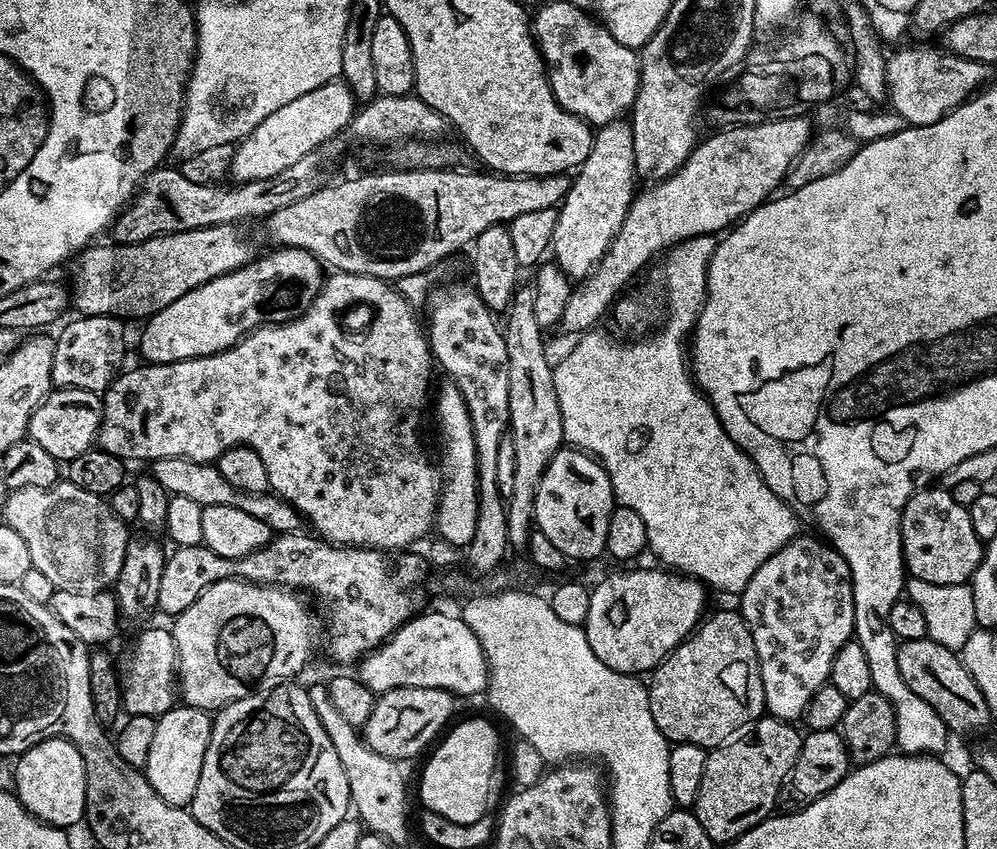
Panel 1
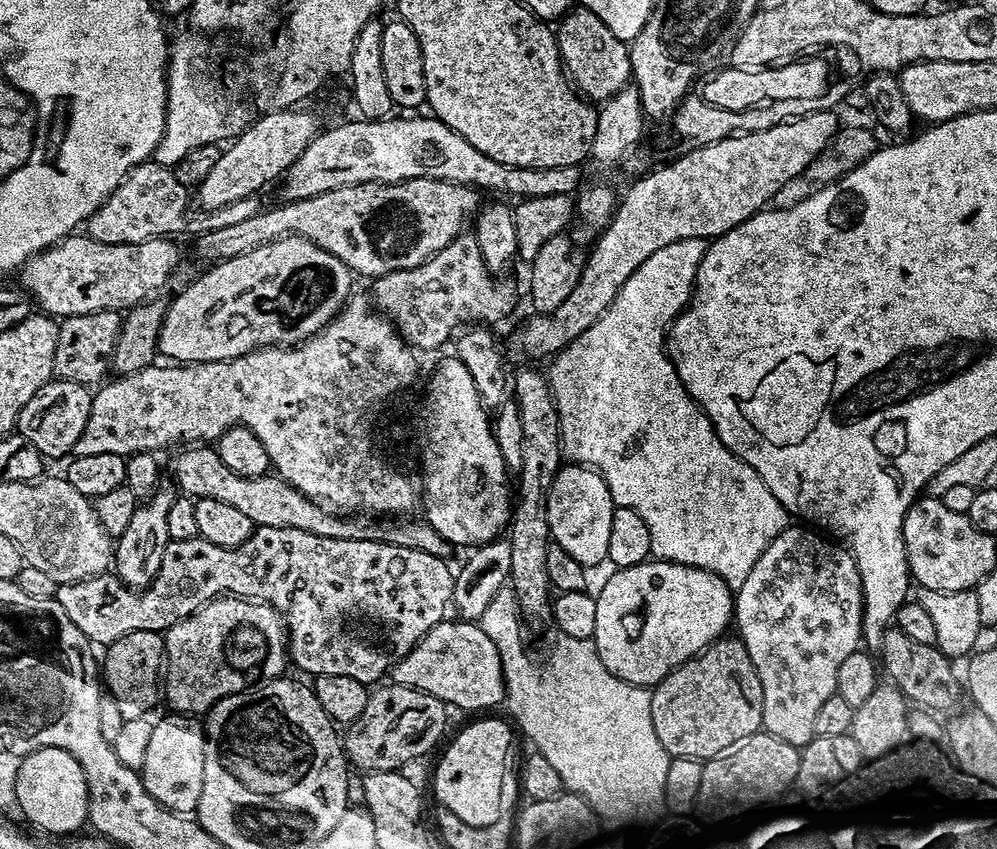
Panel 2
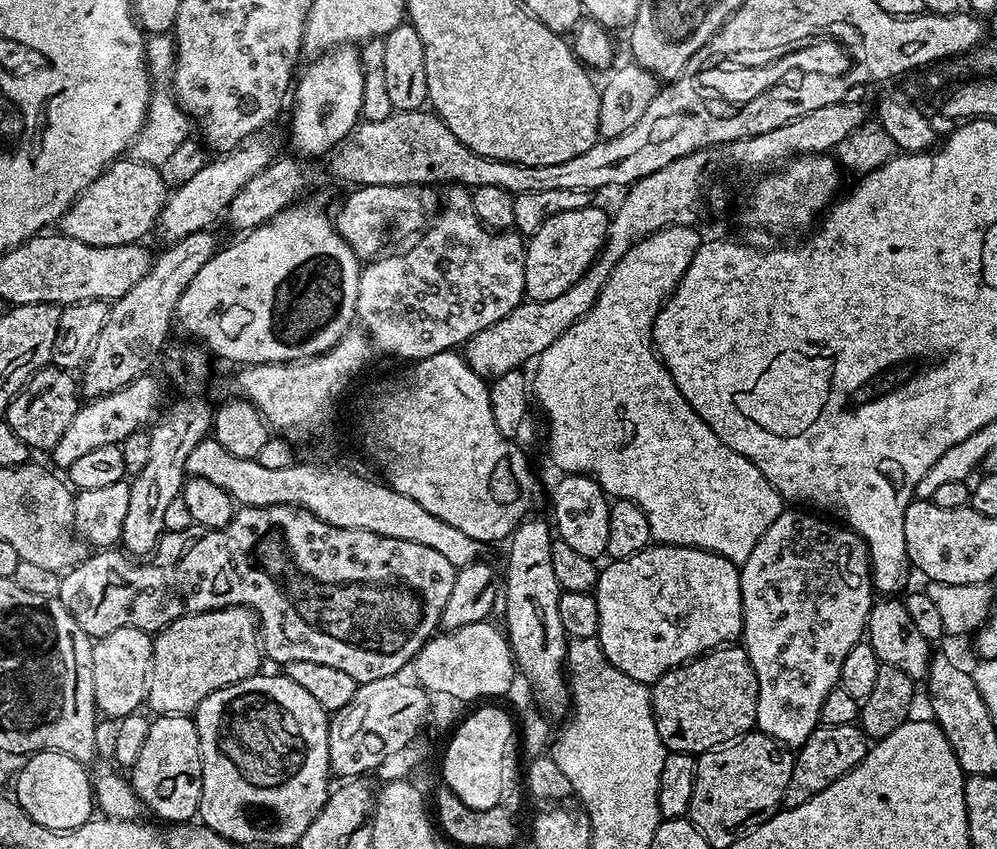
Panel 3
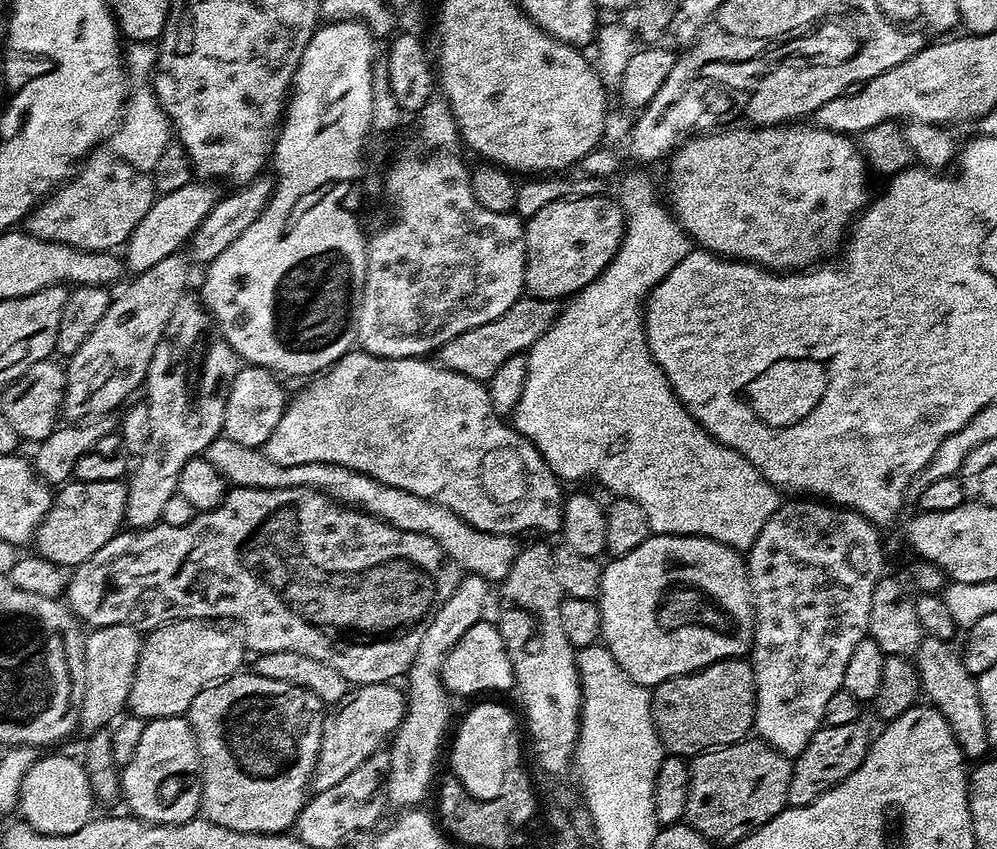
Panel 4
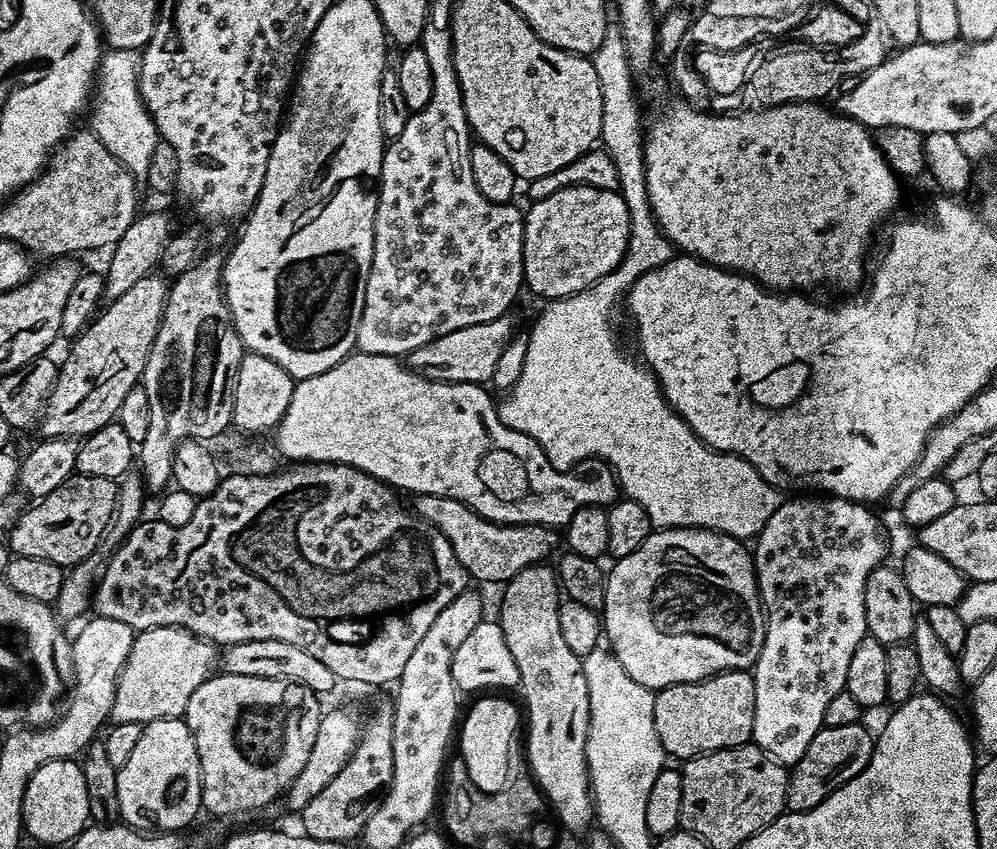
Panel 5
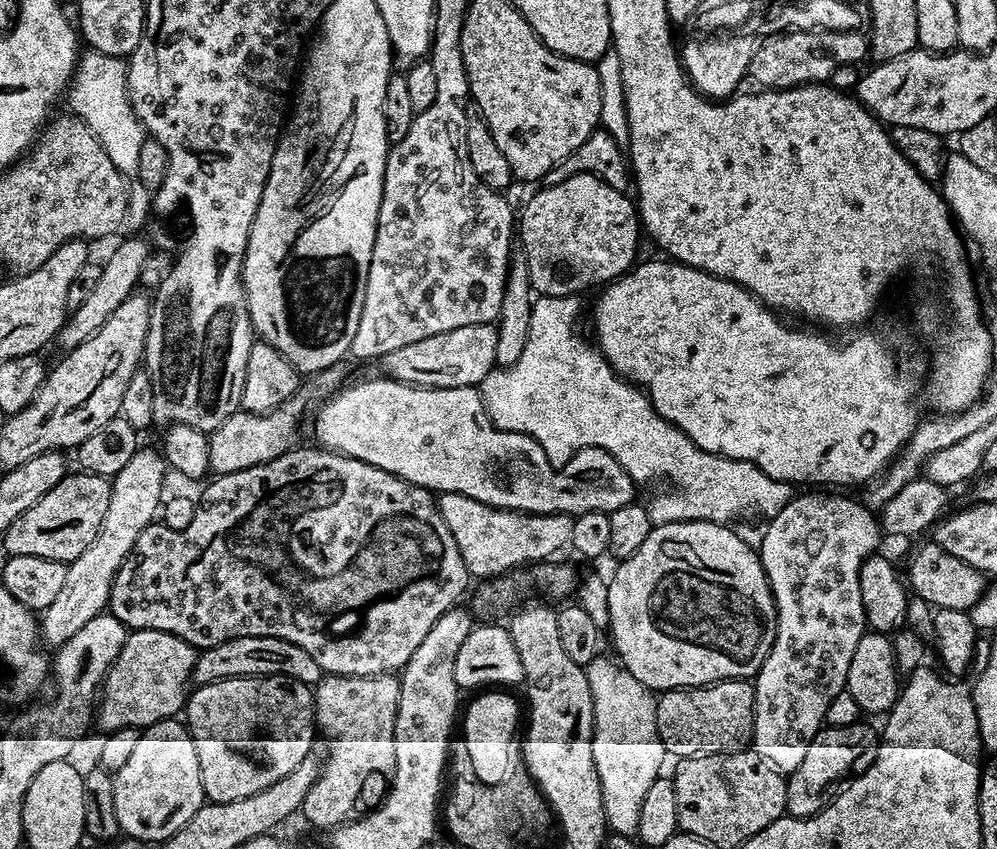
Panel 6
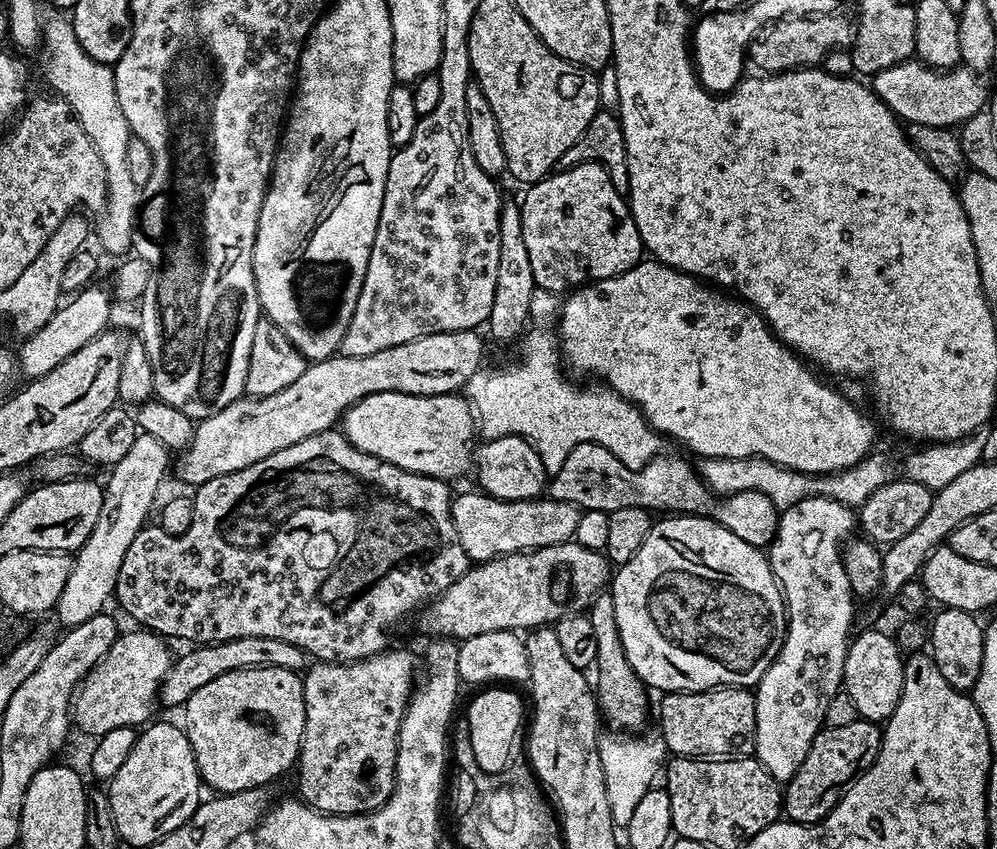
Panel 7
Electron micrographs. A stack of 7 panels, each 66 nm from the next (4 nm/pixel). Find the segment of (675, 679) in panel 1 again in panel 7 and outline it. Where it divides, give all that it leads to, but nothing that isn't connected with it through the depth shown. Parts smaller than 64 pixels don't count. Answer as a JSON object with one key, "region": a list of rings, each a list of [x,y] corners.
{"region":[[[710,688],[707,692],[670,692],[659,697],[660,700],[660,728],[659,735],[664,738],[664,747],[673,757],[691,756],[693,758],[735,758],[738,756],[752,756],[756,751],[756,698],[746,688]]]}

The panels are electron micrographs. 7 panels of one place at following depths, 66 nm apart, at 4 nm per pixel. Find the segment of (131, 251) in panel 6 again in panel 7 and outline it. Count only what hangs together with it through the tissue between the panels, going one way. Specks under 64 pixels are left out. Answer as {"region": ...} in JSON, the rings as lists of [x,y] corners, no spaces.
{"region":[[[98,284],[89,285],[83,291],[65,299],[50,318],[50,322],[46,322],[42,330],[38,330],[21,343],[24,345],[18,348],[19,371],[23,375],[25,372],[25,377],[28,378],[46,374],[54,370],[54,366],[66,362],[70,354],[77,353],[87,342],[100,336],[109,327],[108,320],[112,312],[110,300],[112,301],[111,293],[98,287]]]}

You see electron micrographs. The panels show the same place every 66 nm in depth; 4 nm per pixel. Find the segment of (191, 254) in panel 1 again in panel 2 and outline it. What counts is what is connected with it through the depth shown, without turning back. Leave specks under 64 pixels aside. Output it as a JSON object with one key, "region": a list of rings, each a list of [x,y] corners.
{"region":[[[87,234],[65,236],[59,244],[36,252],[18,270],[19,287],[27,292],[45,313],[53,318],[77,316],[90,312],[120,312],[145,303],[155,297],[156,292],[172,276],[172,271],[180,264],[180,248],[172,238],[157,238],[137,244],[107,244],[98,242]]]}

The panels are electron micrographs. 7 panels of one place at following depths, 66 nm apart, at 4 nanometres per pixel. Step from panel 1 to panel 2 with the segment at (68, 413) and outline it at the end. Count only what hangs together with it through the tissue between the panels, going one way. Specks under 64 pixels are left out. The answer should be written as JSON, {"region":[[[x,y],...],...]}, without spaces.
{"region":[[[53,378],[44,384],[16,415],[15,431],[26,442],[38,446],[38,450],[49,461],[59,456],[67,457],[72,451],[74,442],[86,430],[86,422],[92,413],[93,393],[85,385],[69,380]]]}

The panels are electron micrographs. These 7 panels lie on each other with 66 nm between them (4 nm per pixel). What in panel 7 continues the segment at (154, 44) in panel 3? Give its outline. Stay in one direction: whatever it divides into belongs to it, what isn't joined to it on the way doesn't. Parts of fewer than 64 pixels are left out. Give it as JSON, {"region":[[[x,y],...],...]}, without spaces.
{"region":[[[56,10],[49,11],[43,17],[43,48],[48,55],[48,84],[52,87],[49,89],[72,107],[82,130],[86,130],[90,142],[94,142],[94,150],[98,150],[102,166],[106,166],[108,203],[99,217],[100,244],[110,255],[123,257],[133,251],[132,233],[138,227],[138,209],[142,201],[141,193],[134,186],[126,163],[126,146],[132,141],[133,135],[128,131],[126,114],[122,114],[122,106],[118,106],[114,71],[109,65],[90,58],[90,54],[82,50],[72,29],[71,19]]]}

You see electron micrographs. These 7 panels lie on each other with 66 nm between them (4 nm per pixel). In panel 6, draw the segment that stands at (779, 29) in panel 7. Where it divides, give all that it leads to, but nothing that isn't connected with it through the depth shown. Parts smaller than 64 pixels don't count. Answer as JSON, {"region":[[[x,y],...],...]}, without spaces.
{"region":[[[791,30],[771,35],[771,40],[764,41],[758,48],[754,48],[750,61],[749,75],[754,78],[757,85],[768,90],[782,88],[796,88],[798,85],[810,83],[823,83],[829,81],[834,71],[845,64],[857,65],[861,59],[869,55],[870,40],[863,31],[838,32],[832,30]]]}

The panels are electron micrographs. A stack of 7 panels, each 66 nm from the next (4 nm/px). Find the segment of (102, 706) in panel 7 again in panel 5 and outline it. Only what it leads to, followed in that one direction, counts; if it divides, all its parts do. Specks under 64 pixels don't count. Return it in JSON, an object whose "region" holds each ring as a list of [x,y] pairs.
{"region":[[[158,626],[136,632],[114,690],[111,723],[134,722],[143,726],[155,720],[183,717],[190,694],[194,694],[194,690],[213,675],[215,664],[217,667],[217,645],[192,635],[184,628]]]}

